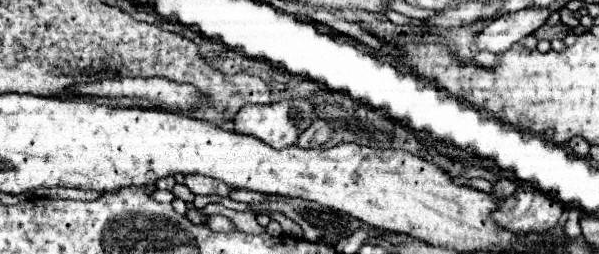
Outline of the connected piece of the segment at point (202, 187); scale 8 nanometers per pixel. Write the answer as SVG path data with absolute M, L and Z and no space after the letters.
M189 175L185 177L185 185L195 193L195 195L217 195L217 197L229 197L231 187L225 183L205 177L205 175Z

